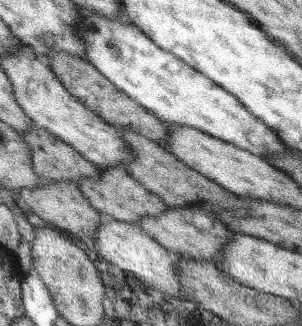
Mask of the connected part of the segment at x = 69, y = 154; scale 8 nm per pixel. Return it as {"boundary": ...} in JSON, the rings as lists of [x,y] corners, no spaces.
{"boundary":[[[37,124],[31,125],[27,133],[21,134],[21,138],[31,148],[33,168],[46,180],[77,182],[79,177],[99,177],[103,171],[75,151],[69,143]]]}

